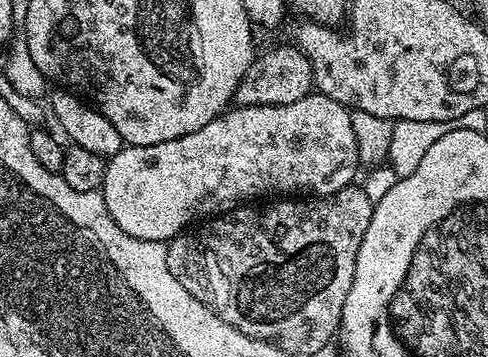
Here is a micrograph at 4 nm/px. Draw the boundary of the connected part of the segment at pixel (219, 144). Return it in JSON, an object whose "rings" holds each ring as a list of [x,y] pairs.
{"rings":[[[312,91],[297,99],[297,103],[228,108],[221,116],[205,123],[201,131],[193,131],[193,135],[181,139],[169,139],[169,143],[127,145],[106,162],[101,188],[105,207],[109,207],[109,215],[113,215],[121,231],[142,241],[167,243],[196,219],[225,213],[236,205],[262,198],[259,197],[262,193],[279,195],[282,189],[291,188],[304,189],[307,195],[327,197],[352,184],[356,180],[355,172],[361,169],[352,114],[352,110],[337,103],[337,99]]]}

